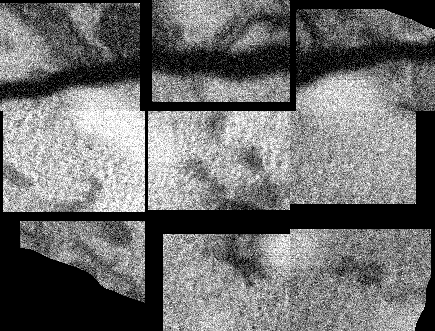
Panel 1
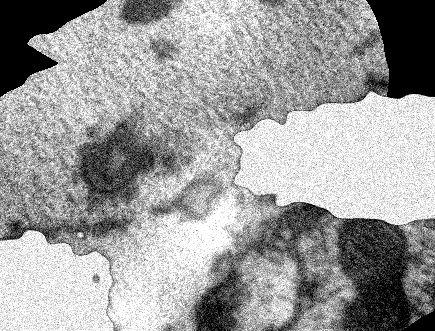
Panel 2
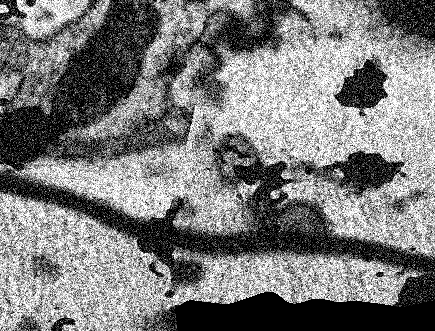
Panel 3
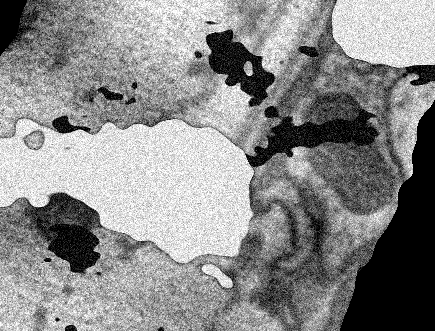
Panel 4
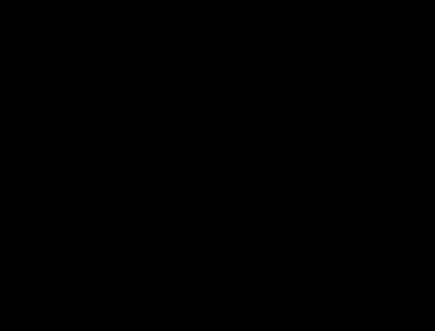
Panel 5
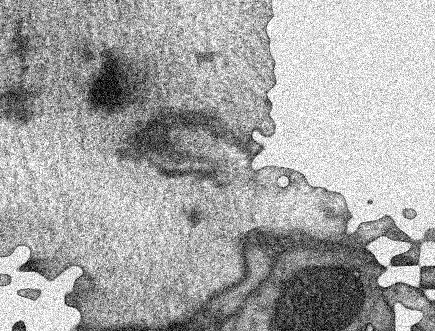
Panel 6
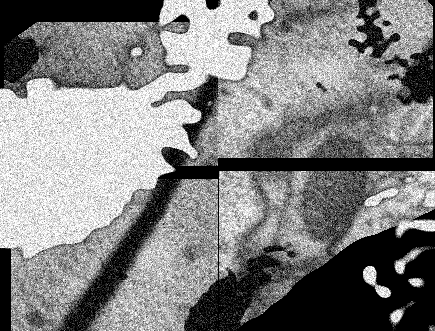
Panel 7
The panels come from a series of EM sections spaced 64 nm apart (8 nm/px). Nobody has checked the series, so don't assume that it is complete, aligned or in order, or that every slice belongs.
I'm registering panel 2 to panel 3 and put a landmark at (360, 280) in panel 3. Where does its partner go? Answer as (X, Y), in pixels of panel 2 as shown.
(37, 102)

